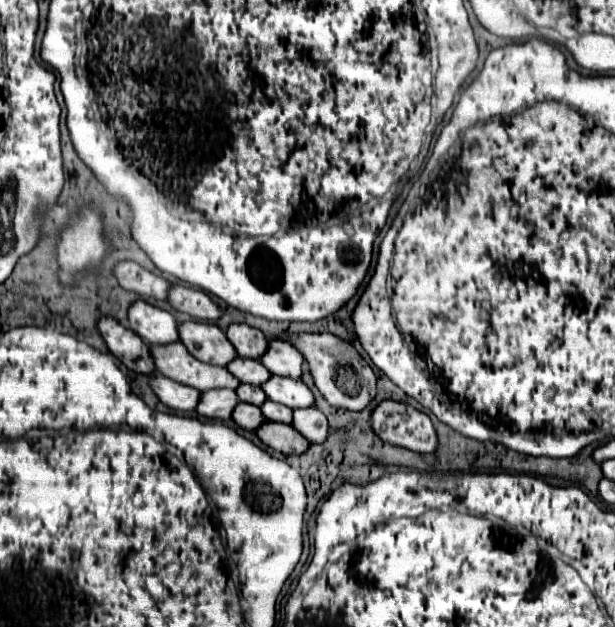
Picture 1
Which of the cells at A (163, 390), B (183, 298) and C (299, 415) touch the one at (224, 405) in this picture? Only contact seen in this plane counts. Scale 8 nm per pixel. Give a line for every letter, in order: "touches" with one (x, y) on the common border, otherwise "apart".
A: touches (197, 402)
B: apart
C: apart

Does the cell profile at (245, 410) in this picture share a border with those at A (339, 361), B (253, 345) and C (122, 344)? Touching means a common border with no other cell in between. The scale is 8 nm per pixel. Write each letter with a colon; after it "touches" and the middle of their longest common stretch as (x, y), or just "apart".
A: apart
B: apart
C: apart

